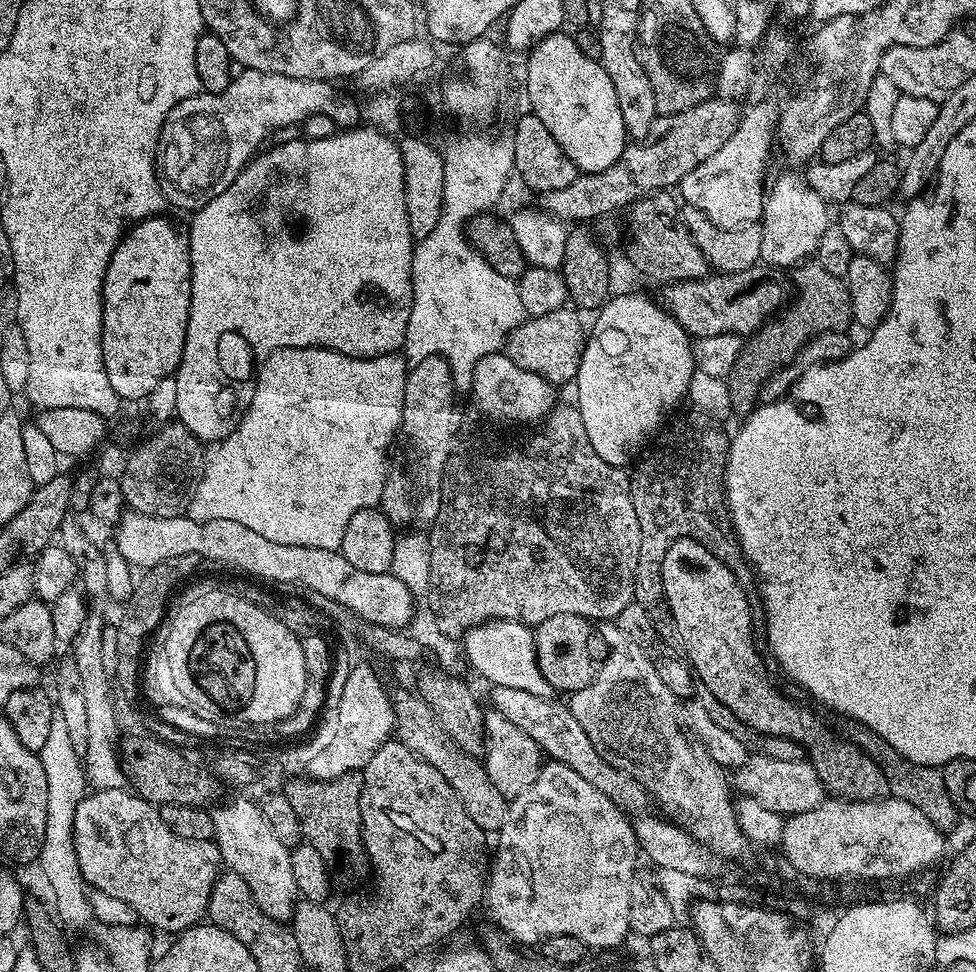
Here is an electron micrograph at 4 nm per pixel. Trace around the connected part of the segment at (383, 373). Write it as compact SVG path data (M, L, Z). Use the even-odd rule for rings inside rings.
M283 348L270 353L262 361L260 370L256 374L254 381L256 389L252 392L252 400L250 396L247 401L244 417L240 420L239 426L225 440L207 449L204 473L200 476L200 484L192 496L192 505L189 506L187 515L198 521L242 522L242 526L255 530L257 534L262 534L262 538L268 538L270 542L276 542L282 546L306 546L331 552L340 550L350 518L354 518L358 510L374 508L380 503L380 495L388 477L390 449L397 439L402 422L402 406L409 367L409 361L400 352L391 352L378 358L354 358L329 348Z

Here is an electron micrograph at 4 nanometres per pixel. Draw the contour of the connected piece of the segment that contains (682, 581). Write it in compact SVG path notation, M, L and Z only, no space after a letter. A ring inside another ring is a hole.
M676 538L663 549L660 562L661 582L664 587L662 600L668 603L668 612L676 623L676 632L680 635L679 647L703 691L709 692L727 709L732 710L746 726L762 735L778 735L792 739L806 750L807 759L814 766L822 782L825 793L841 800L878 800L889 795L888 783L879 764L864 753L851 739L839 740L832 732L824 729L824 724L808 708L795 704L784 692L772 685L768 672L764 669L764 660L756 649L756 640L752 637L752 608L748 605L749 594L746 588L736 580L731 568L719 560L706 545L696 540Z

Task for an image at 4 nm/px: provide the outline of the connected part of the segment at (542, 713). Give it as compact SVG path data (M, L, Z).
M495 686L492 691L491 707L502 713L518 730L523 730L540 747L541 753L553 761L570 766L574 774L582 774L590 786L602 790L610 799L625 809L633 808L636 814L643 813L647 804L650 804L648 791L636 780L629 780L623 772L619 772L614 766L610 766L594 750L594 744L590 738L586 738L586 730L578 726L578 718L574 718L571 707L567 703L559 704L556 698L548 699L528 694L524 690L512 690L507 686Z

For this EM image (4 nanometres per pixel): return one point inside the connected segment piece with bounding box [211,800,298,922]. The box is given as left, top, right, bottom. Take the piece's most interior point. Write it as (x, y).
(248, 847)

